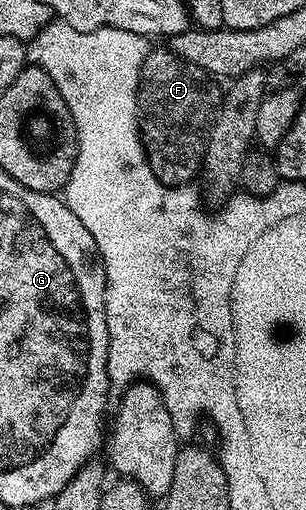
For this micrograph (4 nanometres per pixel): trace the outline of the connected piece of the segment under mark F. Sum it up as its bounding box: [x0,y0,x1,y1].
[135,49,221,186]

